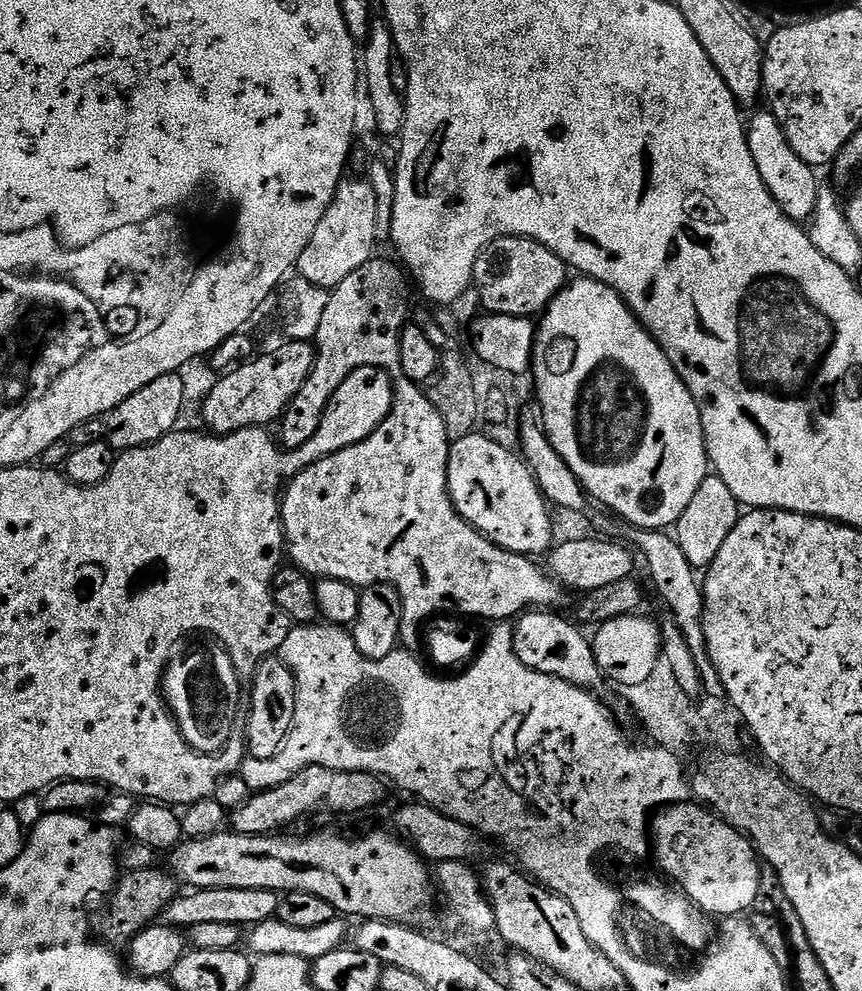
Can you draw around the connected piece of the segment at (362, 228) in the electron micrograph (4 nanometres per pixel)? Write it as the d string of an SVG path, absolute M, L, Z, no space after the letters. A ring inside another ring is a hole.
M346 178L341 181L336 196L332 200L331 205L327 208L322 216L322 221L314 230L314 236L306 246L306 250L299 256L299 262L296 267L297 275L312 285L316 285L324 291L332 291L340 282L352 274L354 270L358 270L368 260L373 259L374 246L376 246L377 238L375 236L375 226L377 218L378 200L375 196L375 190L367 179L351 180Z

